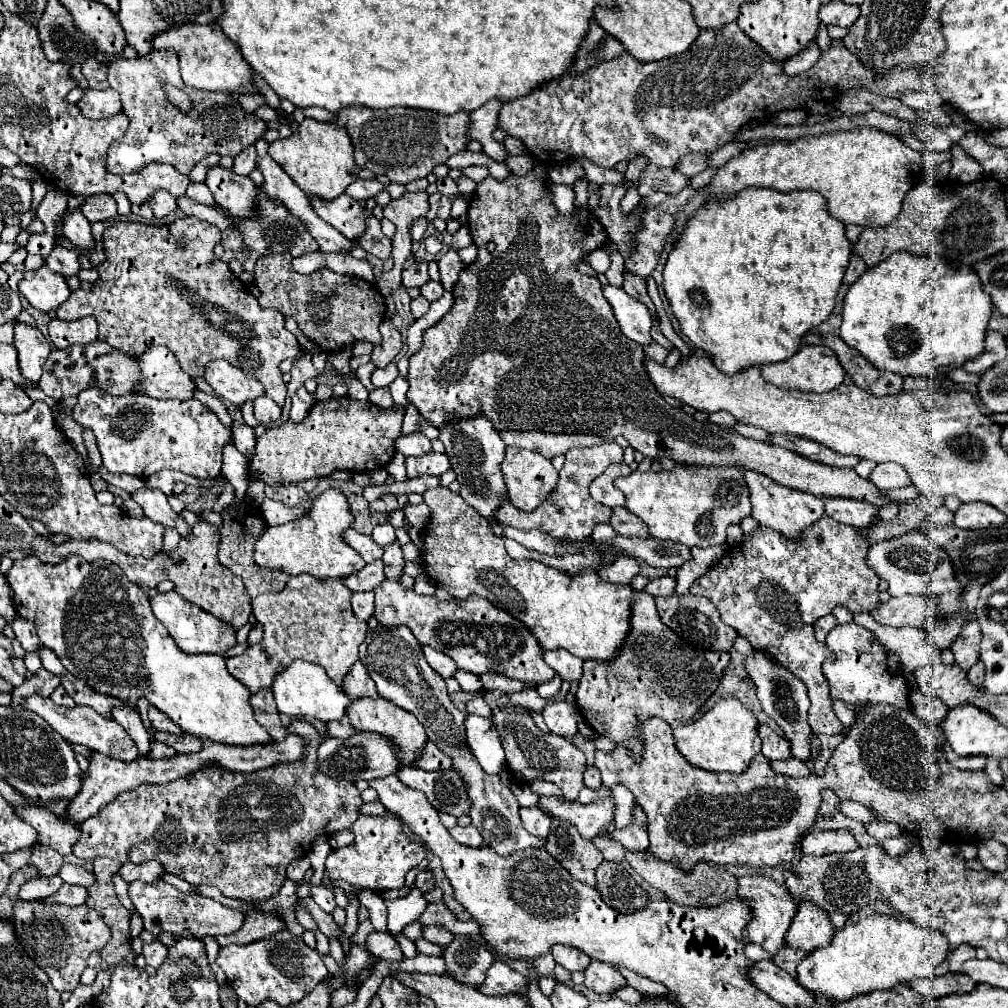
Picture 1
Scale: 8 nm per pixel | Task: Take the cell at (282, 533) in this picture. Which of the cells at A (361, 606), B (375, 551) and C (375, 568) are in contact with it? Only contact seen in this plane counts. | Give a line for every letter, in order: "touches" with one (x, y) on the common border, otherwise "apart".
A: apart
B: touches (351, 546)
C: touches (354, 573)

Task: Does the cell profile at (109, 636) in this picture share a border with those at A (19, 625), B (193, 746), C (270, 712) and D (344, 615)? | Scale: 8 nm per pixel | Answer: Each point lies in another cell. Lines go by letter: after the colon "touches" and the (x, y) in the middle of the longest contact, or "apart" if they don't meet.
A: touches (34, 626)
B: touches (193, 734)
C: touches (256, 719)
D: touches (236, 678)

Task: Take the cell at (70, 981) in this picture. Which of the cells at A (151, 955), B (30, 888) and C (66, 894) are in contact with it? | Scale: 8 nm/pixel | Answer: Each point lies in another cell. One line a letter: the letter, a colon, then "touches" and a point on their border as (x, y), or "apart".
A: apart
B: touches (32, 899)
C: touches (64, 903)

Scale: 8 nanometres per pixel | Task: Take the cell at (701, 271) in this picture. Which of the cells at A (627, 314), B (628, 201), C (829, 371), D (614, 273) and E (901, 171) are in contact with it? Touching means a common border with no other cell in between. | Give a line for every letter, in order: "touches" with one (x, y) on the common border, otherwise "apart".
A: apart
B: apart
C: touches (784, 359)
D: apart
E: touches (784, 191)

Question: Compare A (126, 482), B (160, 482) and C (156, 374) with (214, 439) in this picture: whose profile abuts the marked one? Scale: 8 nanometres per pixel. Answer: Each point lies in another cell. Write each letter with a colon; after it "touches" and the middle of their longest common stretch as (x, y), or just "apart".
A: touches (121, 474)
B: touches (182, 472)
C: touches (164, 398)

